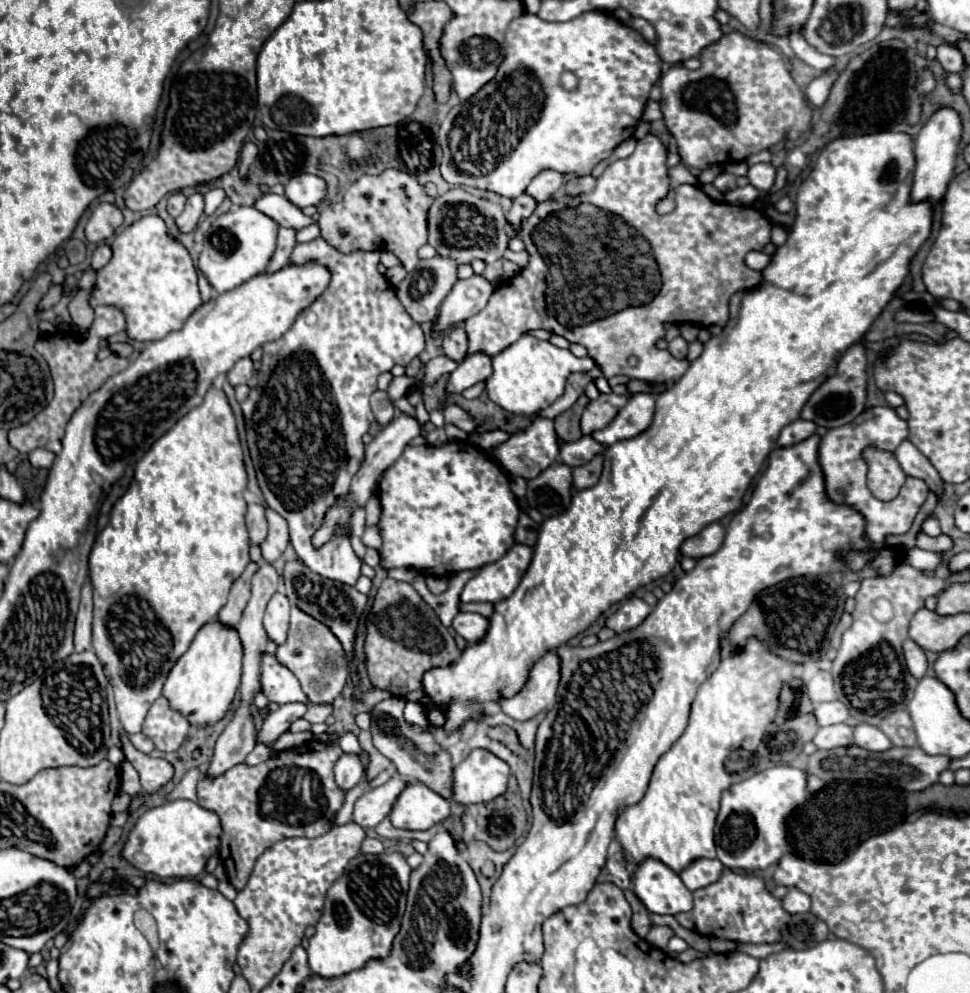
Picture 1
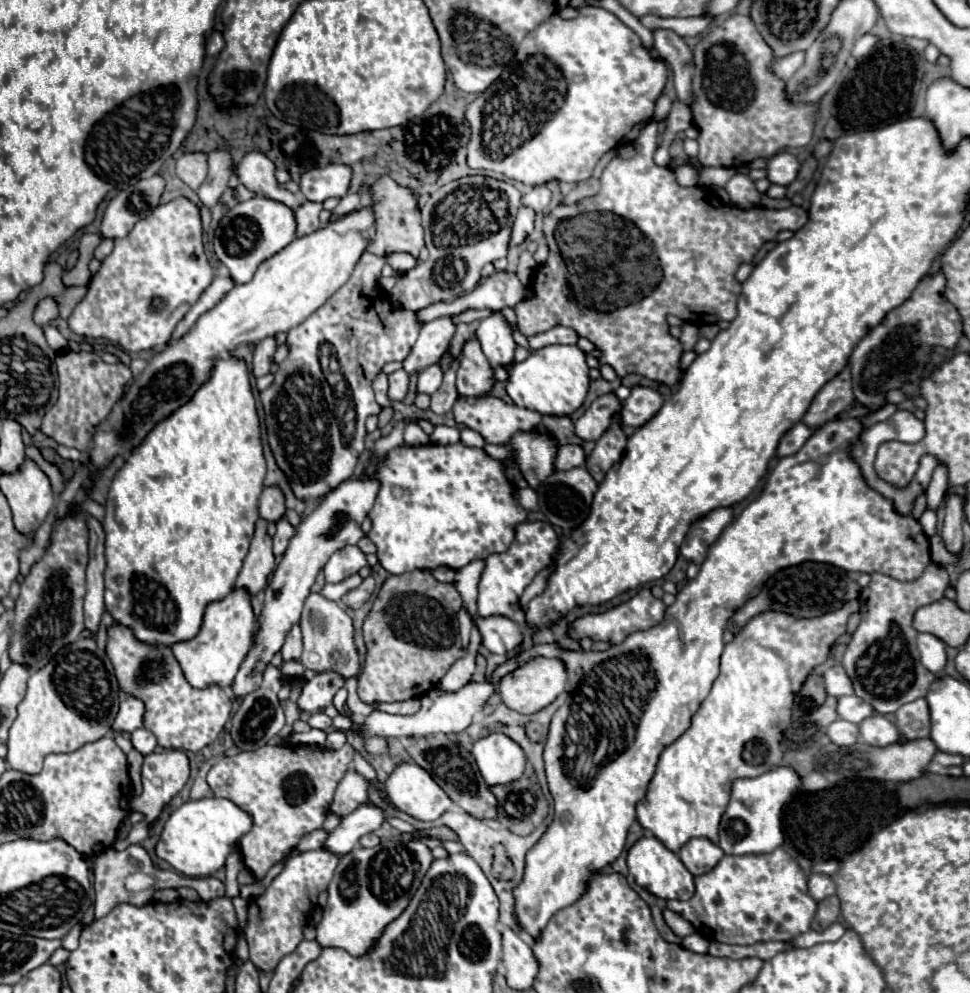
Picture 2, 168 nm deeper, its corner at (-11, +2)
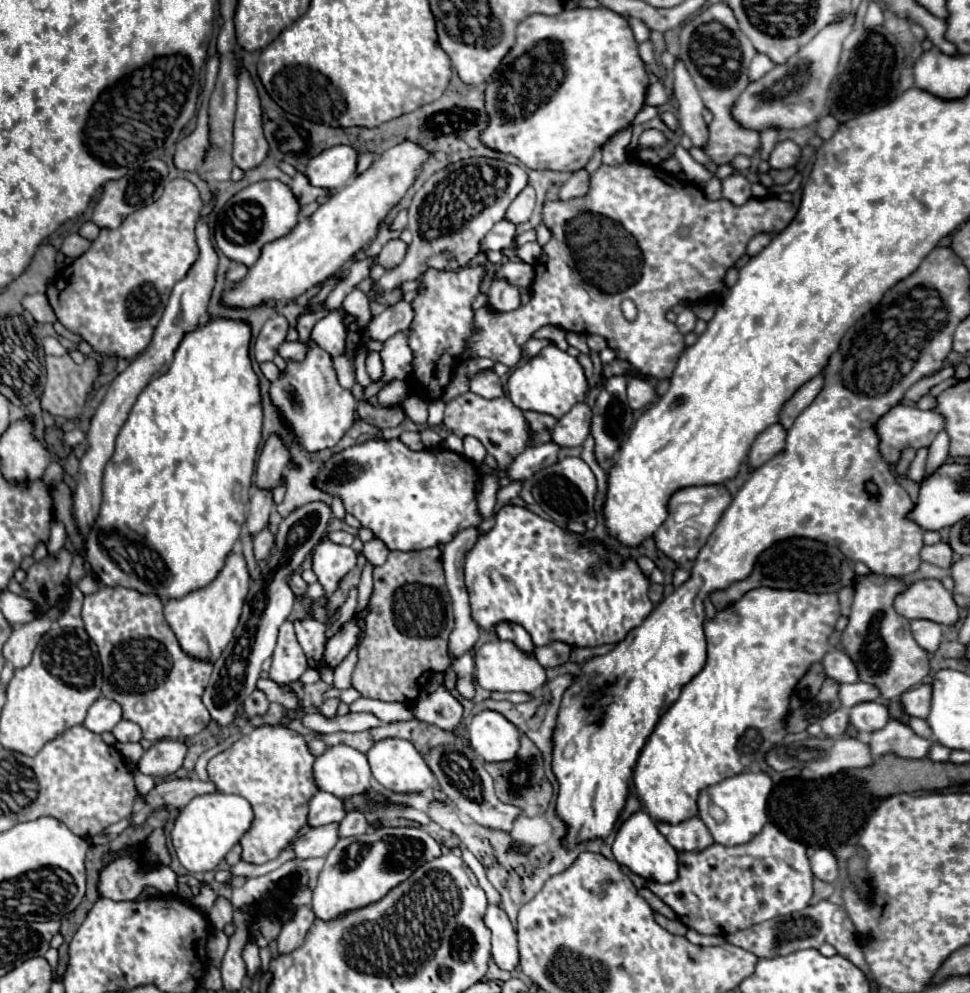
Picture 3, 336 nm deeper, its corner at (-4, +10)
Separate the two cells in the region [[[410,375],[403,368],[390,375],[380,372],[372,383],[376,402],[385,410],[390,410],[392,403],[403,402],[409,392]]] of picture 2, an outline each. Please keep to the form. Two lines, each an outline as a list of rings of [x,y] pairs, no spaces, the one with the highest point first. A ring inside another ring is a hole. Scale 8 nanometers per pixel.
[[[401,368],[399,371],[394,371],[394,373],[387,375],[387,379],[389,383],[389,399],[393,402],[403,402],[409,392],[410,375],[406,374],[406,371]]]
[[[380,372],[372,383],[372,389],[374,390],[376,402],[378,402],[385,410],[390,410],[393,403],[393,401],[388,397],[388,388],[389,383],[387,376],[385,373]]]

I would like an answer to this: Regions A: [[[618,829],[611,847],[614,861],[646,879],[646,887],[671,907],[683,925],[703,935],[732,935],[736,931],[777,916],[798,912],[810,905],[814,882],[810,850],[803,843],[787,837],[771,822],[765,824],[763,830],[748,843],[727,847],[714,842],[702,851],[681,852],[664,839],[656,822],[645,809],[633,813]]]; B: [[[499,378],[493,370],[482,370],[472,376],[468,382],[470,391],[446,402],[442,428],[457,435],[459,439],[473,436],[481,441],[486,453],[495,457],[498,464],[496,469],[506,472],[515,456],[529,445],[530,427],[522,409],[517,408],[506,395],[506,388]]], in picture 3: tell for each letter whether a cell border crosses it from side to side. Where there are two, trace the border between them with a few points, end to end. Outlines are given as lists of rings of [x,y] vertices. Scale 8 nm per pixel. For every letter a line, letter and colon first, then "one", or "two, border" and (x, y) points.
A: two, border (678, 852), (677, 876), (673, 880), (669, 882), (647, 881)
B: two, border (470, 391), (489, 399), (505, 395)

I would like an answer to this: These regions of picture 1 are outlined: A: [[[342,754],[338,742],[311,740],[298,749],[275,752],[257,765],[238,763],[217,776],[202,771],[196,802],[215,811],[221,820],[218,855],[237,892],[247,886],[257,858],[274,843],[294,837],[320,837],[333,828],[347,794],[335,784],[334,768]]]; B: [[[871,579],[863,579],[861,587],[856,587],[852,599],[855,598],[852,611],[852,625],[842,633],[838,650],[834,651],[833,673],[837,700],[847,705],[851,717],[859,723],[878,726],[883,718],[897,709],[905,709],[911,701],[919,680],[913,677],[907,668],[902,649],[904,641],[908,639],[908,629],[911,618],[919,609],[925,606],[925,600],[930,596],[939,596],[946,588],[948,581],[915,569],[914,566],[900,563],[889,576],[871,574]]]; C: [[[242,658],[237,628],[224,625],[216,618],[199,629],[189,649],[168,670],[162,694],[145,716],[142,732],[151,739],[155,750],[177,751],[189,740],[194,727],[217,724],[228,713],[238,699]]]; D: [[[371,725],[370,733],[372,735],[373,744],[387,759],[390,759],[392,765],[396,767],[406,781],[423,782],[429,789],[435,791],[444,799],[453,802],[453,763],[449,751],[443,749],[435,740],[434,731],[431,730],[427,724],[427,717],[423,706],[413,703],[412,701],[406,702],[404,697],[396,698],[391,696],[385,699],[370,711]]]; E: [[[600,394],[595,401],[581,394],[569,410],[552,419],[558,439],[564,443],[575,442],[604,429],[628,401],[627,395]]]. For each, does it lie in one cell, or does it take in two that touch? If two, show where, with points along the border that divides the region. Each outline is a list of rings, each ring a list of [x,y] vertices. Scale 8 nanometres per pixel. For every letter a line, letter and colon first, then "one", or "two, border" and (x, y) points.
A: one
B: one
C: two, border (162, 693), (169, 704), (194, 726)
D: two, border (406, 702), (402, 706), (403, 717), (411, 723), (416, 723), (422, 728), (430, 730)
E: two, border (590, 400), (584, 407), (579, 420), (579, 428), (584, 435)

